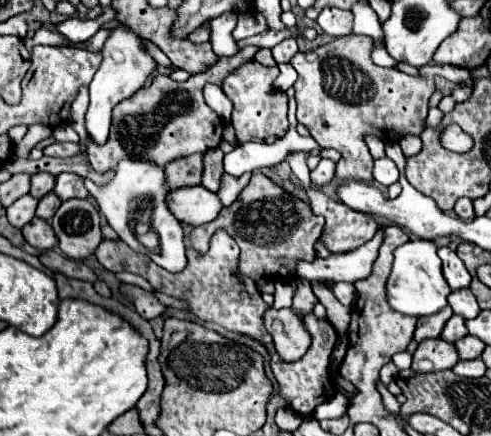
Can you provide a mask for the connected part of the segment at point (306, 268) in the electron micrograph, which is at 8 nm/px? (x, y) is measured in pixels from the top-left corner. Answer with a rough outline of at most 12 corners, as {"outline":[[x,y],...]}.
{"outline":[[384,231],[344,255],[298,263],[300,279],[370,277]]}

